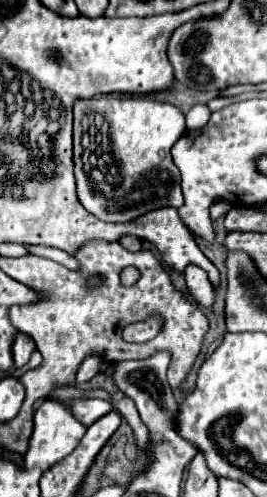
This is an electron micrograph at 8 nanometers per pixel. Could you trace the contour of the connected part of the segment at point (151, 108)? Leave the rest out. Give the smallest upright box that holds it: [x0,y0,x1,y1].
[73,95,185,223]

